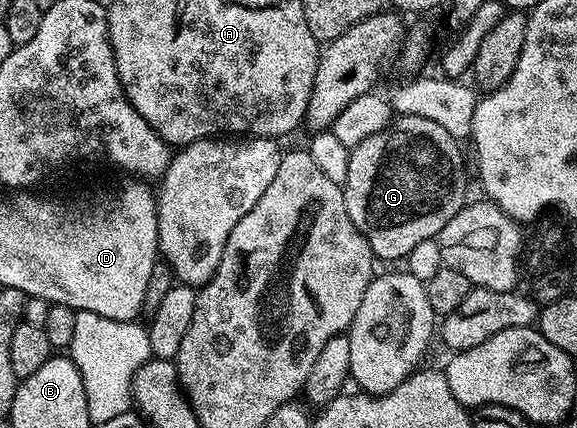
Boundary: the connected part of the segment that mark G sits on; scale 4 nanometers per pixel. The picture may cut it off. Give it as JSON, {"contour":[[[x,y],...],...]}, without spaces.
{"contour":[[[397,114],[388,127],[382,129],[382,133],[374,133],[374,137],[366,137],[366,141],[362,141],[362,145],[351,148],[350,169],[346,172],[346,181],[342,184],[346,213],[350,213],[350,221],[354,221],[354,225],[362,233],[362,237],[366,237],[373,256],[377,260],[404,259],[407,255],[409,258],[415,252],[416,247],[422,245],[422,241],[436,239],[446,223],[465,207],[464,194],[468,191],[468,175],[464,172],[464,155],[460,152],[460,147],[461,144],[437,122],[427,120],[424,117]]]}

